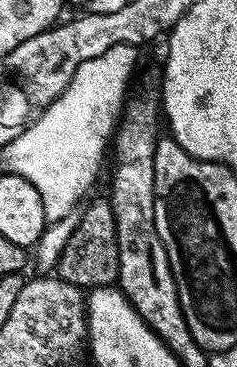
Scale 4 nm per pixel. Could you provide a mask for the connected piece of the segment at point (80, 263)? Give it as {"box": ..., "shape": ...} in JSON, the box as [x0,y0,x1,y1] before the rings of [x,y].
{"box":[56,200,118,291],"shape":[[[109,200],[94,201],[86,210],[81,210],[76,231],[72,231],[72,239],[68,239],[68,247],[60,255],[56,266],[56,276],[64,283],[72,284],[80,290],[89,291],[110,287],[118,279],[118,221],[113,218]]]}

